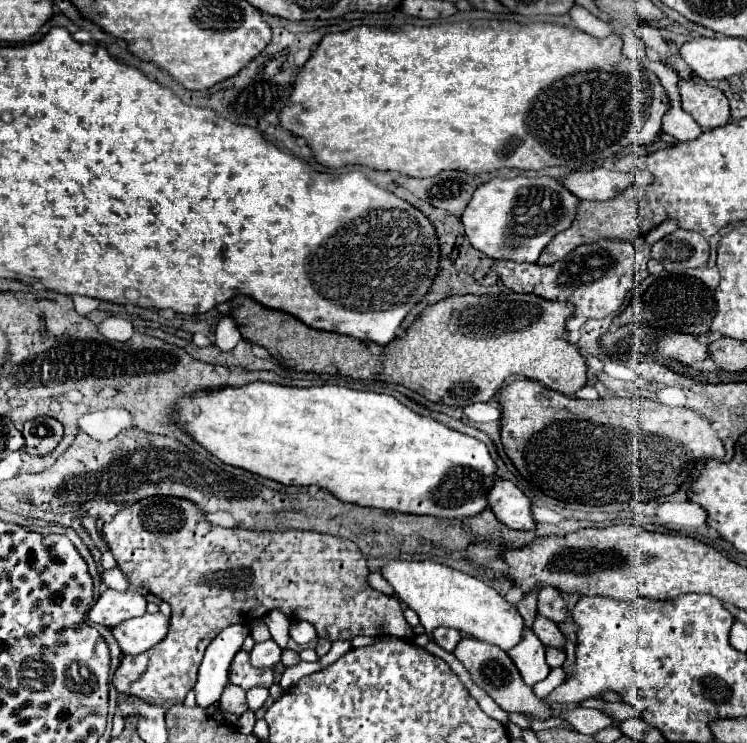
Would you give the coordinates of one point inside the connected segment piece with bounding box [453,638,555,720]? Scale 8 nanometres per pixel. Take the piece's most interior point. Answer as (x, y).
(491, 669)

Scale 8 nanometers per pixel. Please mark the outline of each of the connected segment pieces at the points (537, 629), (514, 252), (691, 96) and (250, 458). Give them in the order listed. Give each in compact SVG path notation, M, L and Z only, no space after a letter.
M539 614L533 622L533 632L545 646L555 646L559 650L565 650L565 638L553 620Z
M539 176L513 180L493 178L481 184L471 202L467 204L461 222L471 246L495 260L513 262L537 262L543 248L553 240L555 234L567 230L575 220L579 198L573 196L557 178Z
M681 80L679 94L681 94L683 110L691 114L693 120L703 130L713 130L729 124L731 120L729 100L719 88L713 88L695 80Z
M253 382L249 386L241 388L217 388L213 392L197 392L193 396L187 396L179 402L177 406L177 416L187 422L187 432L203 446L207 448L213 456L217 456L221 462L249 470L253 474L271 478L281 484L297 484L297 486L319 486L335 494L343 502L351 504L361 504L361 506L371 506L371 508L381 508L381 510L399 510L399 512L409 512L409 514L429 514L437 518L463 518L463 516L477 516L487 508L487 496L489 488L493 488L497 480L497 466L493 458L489 456L487 446L467 434L461 434L457 430L447 428L445 424L421 416L413 410L409 410L405 404L401 404L397 398L389 394L377 394L377 392L365 392L365 390L351 390L347 386L313 386L313 388L289 388L289 386L279 386L279 384L265 384L265 382Z

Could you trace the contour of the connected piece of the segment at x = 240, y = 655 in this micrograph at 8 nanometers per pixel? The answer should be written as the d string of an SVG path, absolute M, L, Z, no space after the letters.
M241 650L233 658L233 664L229 668L231 684L237 684L237 686L241 686L245 690L249 690L253 686L269 688L273 684L273 670L271 668L255 668L251 664L249 656L251 656L251 652Z

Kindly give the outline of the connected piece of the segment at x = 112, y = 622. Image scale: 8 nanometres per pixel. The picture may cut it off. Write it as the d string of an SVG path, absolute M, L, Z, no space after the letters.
M105 590L99 600L89 610L89 620L115 628L117 624L143 616L147 610L147 600L137 590Z

